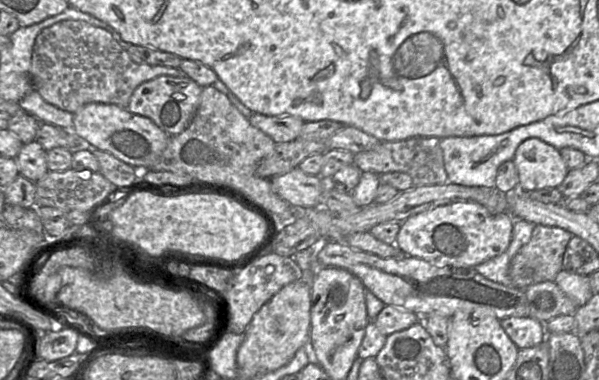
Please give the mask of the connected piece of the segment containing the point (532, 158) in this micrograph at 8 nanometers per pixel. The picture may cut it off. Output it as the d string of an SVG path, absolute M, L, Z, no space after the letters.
M538 138L523 141L512 160L519 175L518 190L523 192L557 188L569 171L560 151Z

